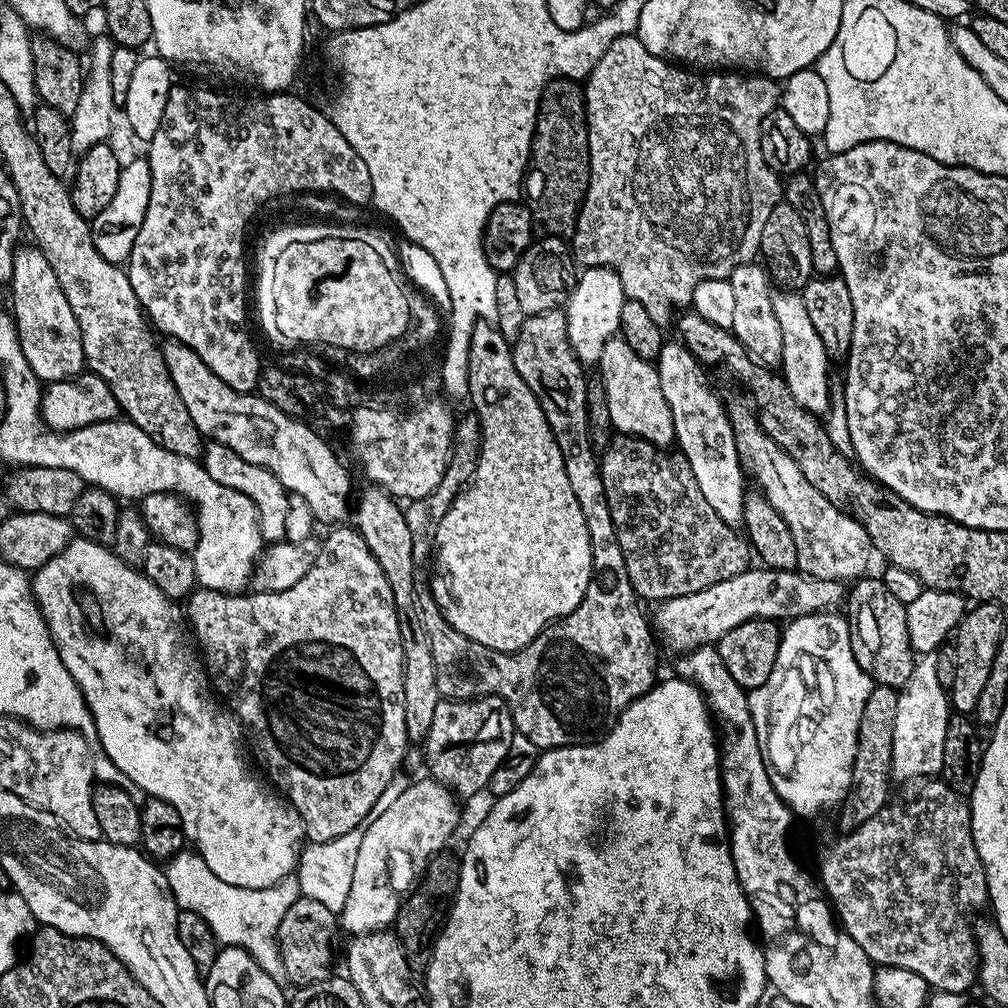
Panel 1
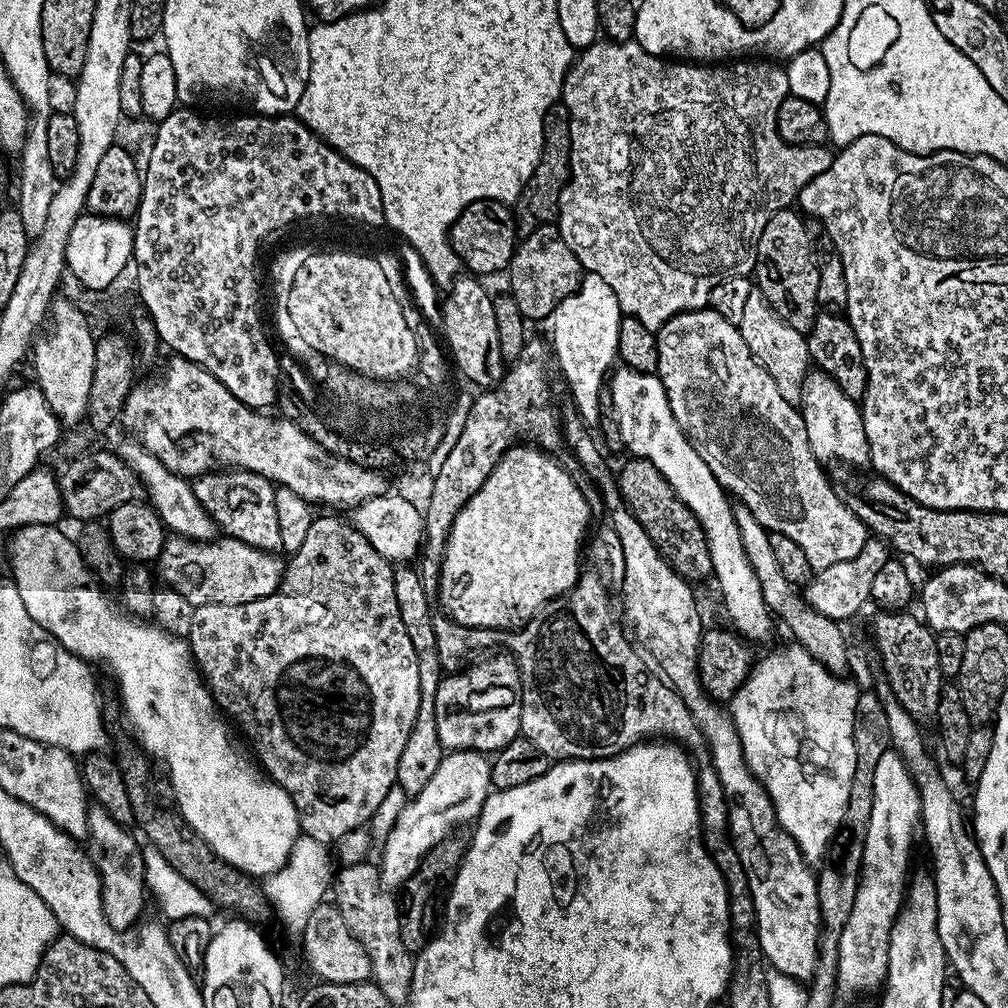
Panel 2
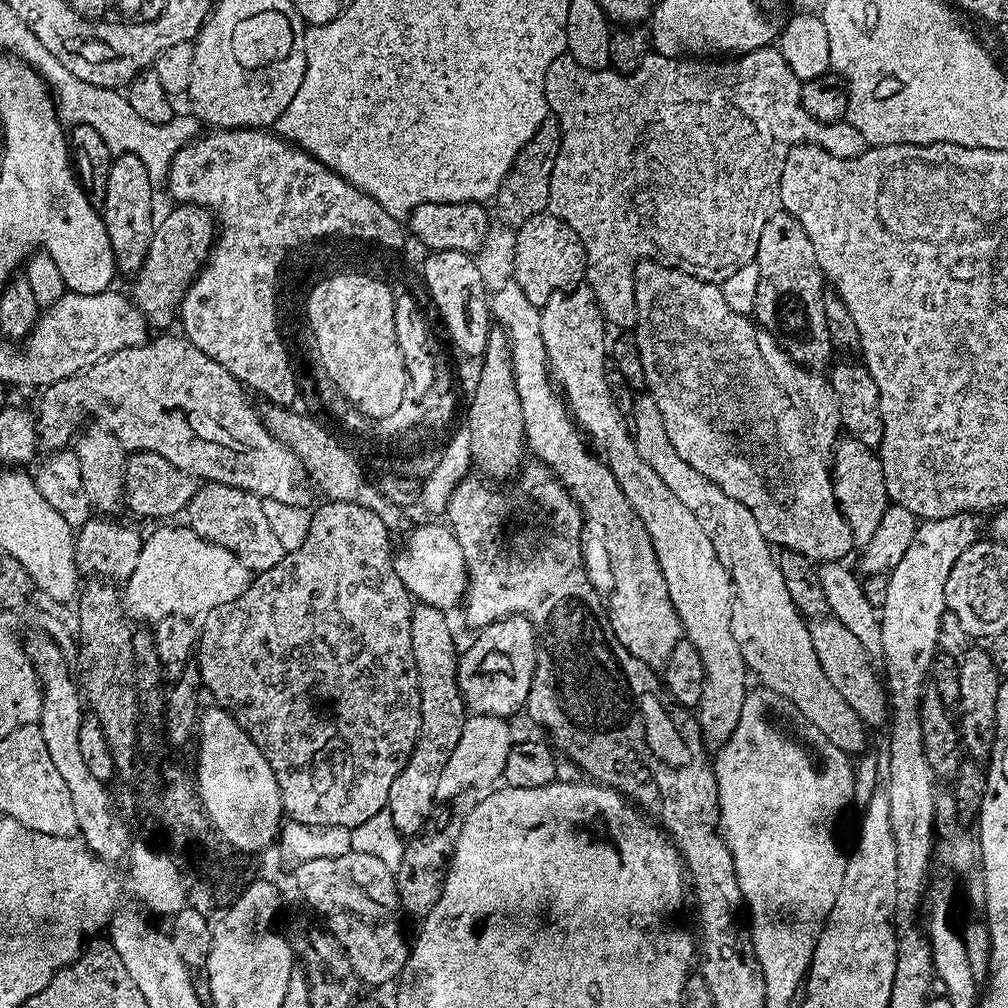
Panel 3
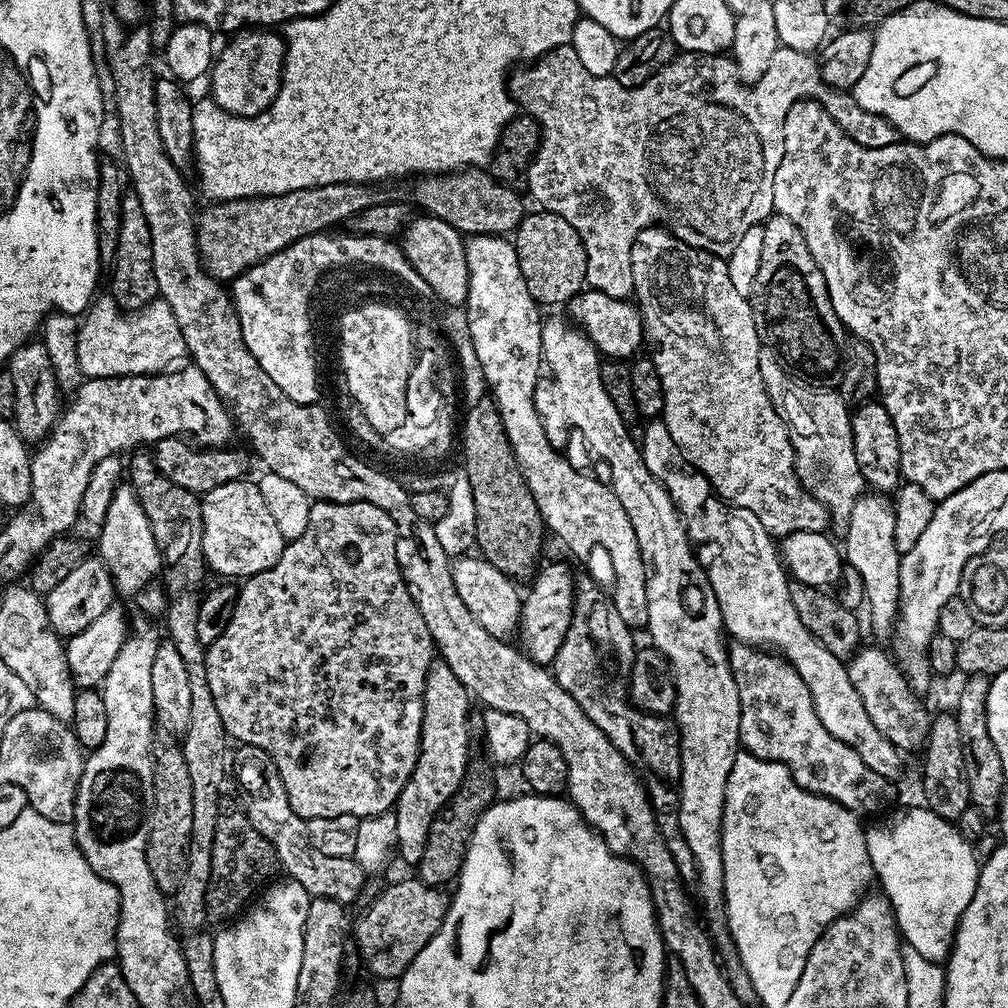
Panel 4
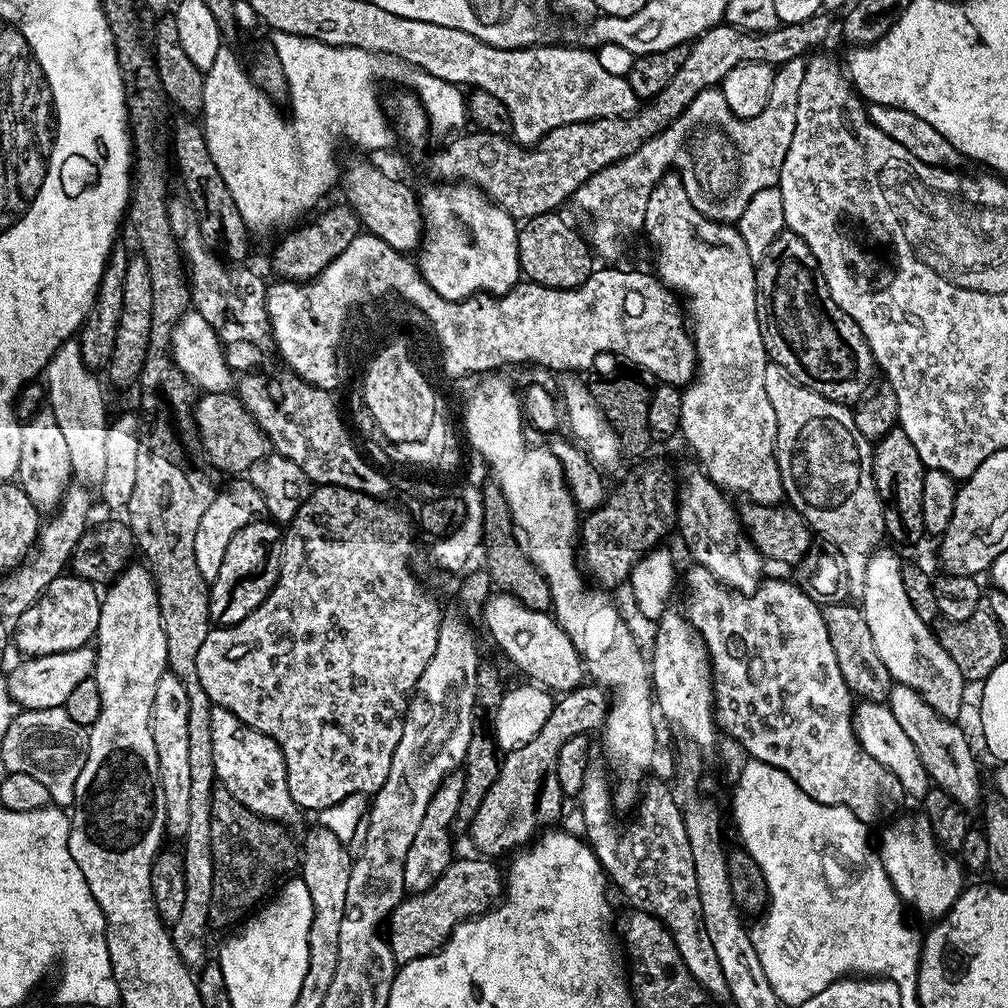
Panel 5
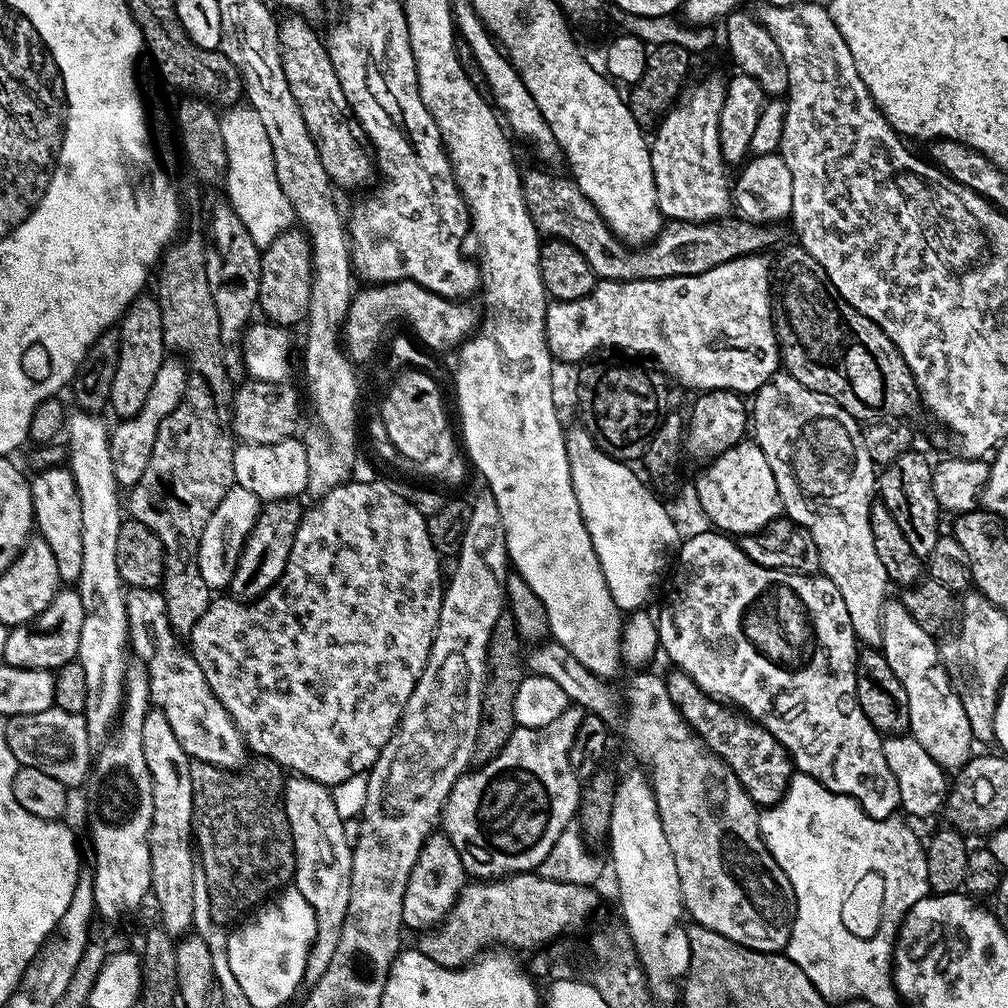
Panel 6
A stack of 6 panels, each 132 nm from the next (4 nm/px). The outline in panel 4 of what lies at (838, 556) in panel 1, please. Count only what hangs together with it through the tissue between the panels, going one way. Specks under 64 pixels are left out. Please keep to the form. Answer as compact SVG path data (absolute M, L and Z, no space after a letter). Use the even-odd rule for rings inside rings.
M653 226L636 235L630 262L630 288L644 322L647 347L652 347L650 359L662 382L662 419L678 450L682 450L688 463L707 478L715 495L733 508L750 510L769 536L783 538L799 532L827 533L830 528L827 507L800 484L792 437L766 394L762 370L758 366L762 345L754 326L752 305L749 297L734 290L727 272L727 259L691 248L667 228Z

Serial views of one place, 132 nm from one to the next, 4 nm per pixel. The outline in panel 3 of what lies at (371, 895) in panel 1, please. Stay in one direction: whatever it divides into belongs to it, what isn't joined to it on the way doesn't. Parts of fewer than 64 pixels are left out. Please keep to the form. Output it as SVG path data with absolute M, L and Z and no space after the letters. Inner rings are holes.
M472 714L465 719L462 734L458 738L458 746L454 746L454 754L450 754L442 772L442 778L438 780L436 795L441 801L452 800L467 788L485 787L484 789L487 789L503 777L506 754L510 754L514 743L512 728L508 724L511 723L502 716Z

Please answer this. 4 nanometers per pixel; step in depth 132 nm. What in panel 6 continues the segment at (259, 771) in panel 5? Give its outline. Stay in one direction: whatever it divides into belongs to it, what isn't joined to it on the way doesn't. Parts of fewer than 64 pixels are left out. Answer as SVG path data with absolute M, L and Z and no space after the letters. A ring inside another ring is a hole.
M134 588L127 593L128 601L128 643L136 651L139 663L148 674L148 699L162 714L174 729L174 736L182 742L182 750L192 760L210 762L219 768L236 770L245 763L246 745L238 726L230 718L228 711L222 706L220 699L210 690L198 662L190 655L189 649L176 648L178 634L170 626L170 618L166 614L166 602L163 591L154 588Z

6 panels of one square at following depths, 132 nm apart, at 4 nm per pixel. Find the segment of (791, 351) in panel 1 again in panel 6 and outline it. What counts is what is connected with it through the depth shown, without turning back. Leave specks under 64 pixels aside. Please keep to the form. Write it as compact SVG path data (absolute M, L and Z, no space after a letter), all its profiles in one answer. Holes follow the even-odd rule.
M892 598L885 603L882 614L882 638L880 644L890 670L906 686L906 698L910 698L910 734L945 770L959 770L973 755L974 741L970 730L970 718L962 710L952 680L940 659L940 650L933 633L922 630L899 599Z

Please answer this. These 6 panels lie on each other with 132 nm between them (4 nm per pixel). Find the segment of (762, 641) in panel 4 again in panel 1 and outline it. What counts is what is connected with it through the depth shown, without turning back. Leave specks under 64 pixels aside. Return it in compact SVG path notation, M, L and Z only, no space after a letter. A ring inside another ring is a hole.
M613 338L602 346L598 375L606 386L606 402L610 402L610 418L617 433L636 436L662 449L675 441L674 418L670 418L670 406L666 406L653 361L638 358L624 340Z

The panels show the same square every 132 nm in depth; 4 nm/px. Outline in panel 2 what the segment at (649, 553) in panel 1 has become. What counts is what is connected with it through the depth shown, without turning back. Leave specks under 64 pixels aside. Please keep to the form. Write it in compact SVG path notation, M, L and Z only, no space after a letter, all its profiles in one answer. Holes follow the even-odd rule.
M628 458L620 468L618 475L620 499L625 508L638 518L638 522L650 534L654 546L660 555L672 565L677 575L684 577L689 582L709 579L712 576L712 559L708 549L708 539L694 514L674 494L670 482L654 470L648 460Z

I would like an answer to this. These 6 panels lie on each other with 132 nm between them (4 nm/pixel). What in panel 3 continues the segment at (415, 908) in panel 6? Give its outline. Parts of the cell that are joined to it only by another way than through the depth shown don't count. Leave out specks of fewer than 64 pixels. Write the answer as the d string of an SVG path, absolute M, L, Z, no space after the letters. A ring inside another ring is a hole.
M422 603L413 607L410 618L410 642L420 679L420 735L404 769L398 778L394 778L394 786L390 786L387 806L394 826L404 838L412 838L425 831L429 823L427 820L432 816L432 807L438 804L438 780L442 778L450 754L454 754L454 746L458 746L466 719L466 705L456 681L458 648L456 652L456 640L452 637L448 619L439 608Z

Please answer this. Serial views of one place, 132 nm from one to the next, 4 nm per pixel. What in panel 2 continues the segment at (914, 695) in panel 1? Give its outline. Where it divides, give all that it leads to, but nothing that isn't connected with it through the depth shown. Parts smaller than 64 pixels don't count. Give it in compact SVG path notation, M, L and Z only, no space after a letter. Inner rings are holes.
M895 750L882 754L882 759L874 770L874 803L870 809L870 826L866 826L864 858L860 870L857 897L849 918L842 929L838 942L838 966L836 990L841 997L860 996L881 987L888 978L888 955L890 954L890 930L896 917L902 911L906 895L906 879L909 877L908 859L912 856L912 835L917 835L920 823L920 795L918 786L906 766L906 762Z

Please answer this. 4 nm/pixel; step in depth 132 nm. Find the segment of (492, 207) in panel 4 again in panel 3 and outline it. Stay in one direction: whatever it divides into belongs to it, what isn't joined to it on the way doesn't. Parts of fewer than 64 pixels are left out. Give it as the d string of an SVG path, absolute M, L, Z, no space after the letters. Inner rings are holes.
M198 204L172 207L176 208L170 209L164 221L155 225L146 262L135 273L136 285L130 291L131 299L153 329L164 328L171 320L173 323L188 288L207 264L218 236L217 221L209 209Z

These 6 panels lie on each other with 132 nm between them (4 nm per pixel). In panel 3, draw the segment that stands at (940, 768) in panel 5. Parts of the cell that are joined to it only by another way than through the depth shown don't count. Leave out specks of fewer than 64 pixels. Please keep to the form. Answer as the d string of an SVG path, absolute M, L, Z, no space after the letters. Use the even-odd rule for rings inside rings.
M821 618L811 621L808 633L814 642L814 654L818 654L818 662L822 666L822 672L826 678L830 678L830 686L842 694L842 698L858 714L858 718L865 726L880 724L889 719L890 705L888 702L888 692L885 685L876 677L876 672L872 669L873 661L870 659L867 650L838 622L835 618Z

